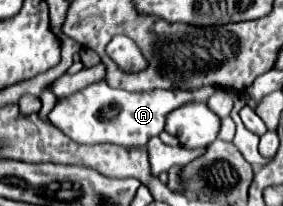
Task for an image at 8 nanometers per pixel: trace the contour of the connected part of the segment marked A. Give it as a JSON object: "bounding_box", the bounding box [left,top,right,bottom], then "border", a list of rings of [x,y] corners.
{"bounding_box":[48,80,217,146],"border":[[[106,80],[94,82],[86,88],[82,88],[76,94],[70,94],[66,98],[60,98],[52,112],[48,114],[48,120],[58,126],[66,136],[80,144],[100,144],[100,142],[112,142],[122,146],[144,146],[152,136],[158,136],[164,130],[166,114],[174,108],[192,102],[192,100],[208,100],[217,89],[212,86],[204,86],[200,90],[184,92],[184,90],[152,90],[152,92],[126,92],[108,86]]]}

